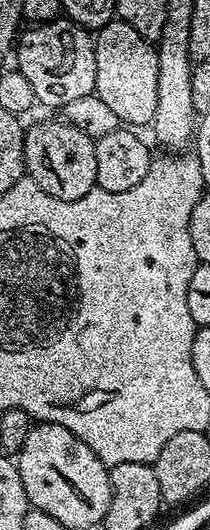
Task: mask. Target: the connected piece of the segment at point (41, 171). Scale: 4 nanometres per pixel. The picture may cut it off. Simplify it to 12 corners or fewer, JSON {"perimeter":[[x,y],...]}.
{"perimeter":[[70,122],[25,132],[25,172],[51,196],[97,185],[95,141]]}

